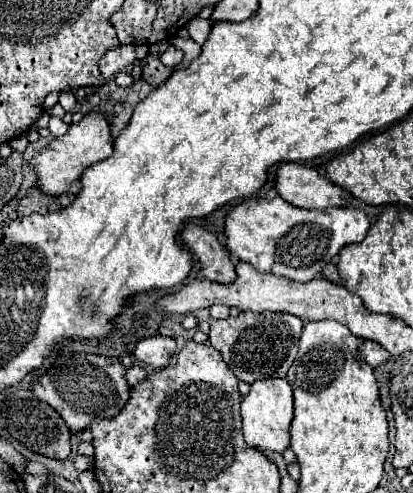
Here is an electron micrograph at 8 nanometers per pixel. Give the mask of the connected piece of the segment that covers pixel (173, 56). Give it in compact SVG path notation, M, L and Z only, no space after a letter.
M170 44L170 48L160 56L160 62L164 64L164 66L170 66L170 68L174 68L174 66L178 66L183 60L184 54L183 51L173 44Z

